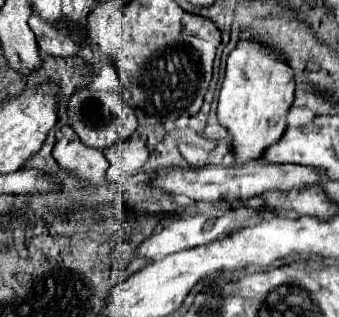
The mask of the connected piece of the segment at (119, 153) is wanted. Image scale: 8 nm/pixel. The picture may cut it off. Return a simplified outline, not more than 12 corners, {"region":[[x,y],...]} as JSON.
{"region":[[141,139],[105,151],[107,181],[122,185],[149,159]]}

